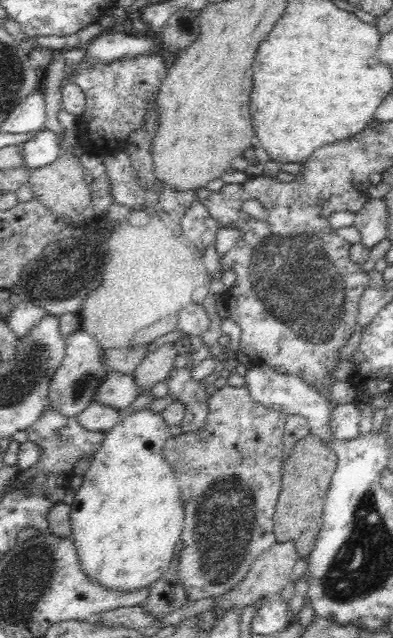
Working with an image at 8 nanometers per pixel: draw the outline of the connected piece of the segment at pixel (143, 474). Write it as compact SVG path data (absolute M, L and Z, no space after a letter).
M144 407L136 411L128 410L121 412L118 422L106 432L104 440L100 443L98 450L90 460L87 466L86 474L82 485L76 490L75 499L71 504L72 519L72 538L74 545L78 549L78 557L80 557L80 565L83 571L96 583L104 585L108 589L120 589L120 591L133 592L142 588L149 589L154 582L157 582L168 570L169 565L176 561L175 548L181 541L181 533L184 528L185 508L182 500L182 493L174 469L171 464L164 458L164 445L167 443L169 426L162 418L161 412L152 411L150 407Z

